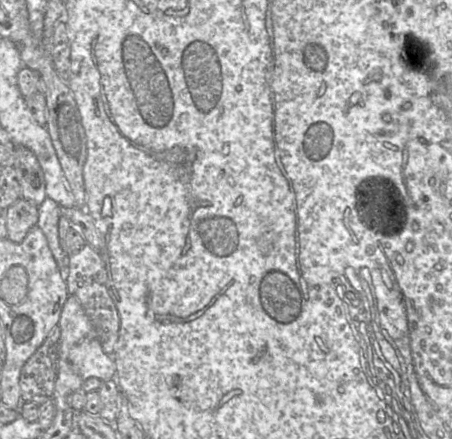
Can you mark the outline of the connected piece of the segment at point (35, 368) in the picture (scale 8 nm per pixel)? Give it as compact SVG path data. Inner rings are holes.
M55 327L21 369L22 402L42 405L53 398L58 376L60 328Z

